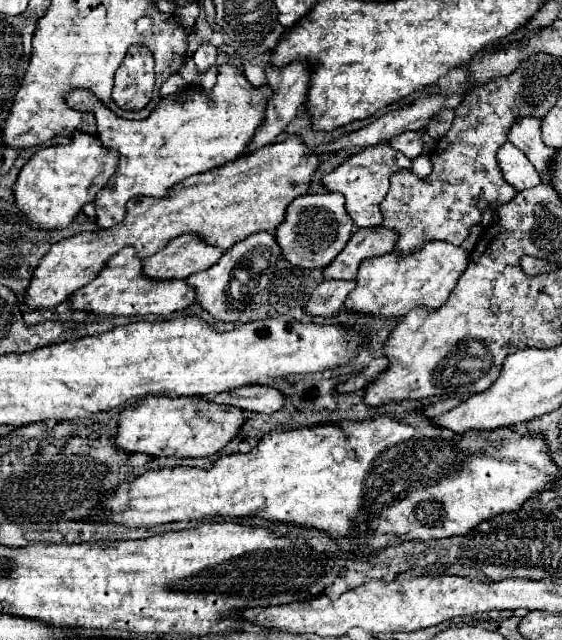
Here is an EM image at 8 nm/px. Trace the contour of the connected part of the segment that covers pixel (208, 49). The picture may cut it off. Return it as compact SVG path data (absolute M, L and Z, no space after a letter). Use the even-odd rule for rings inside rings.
M211 42L199 44L199 48L193 54L193 60L195 60L195 64L197 64L199 70L209 68L215 62L215 58L217 58L217 46L213 46Z

